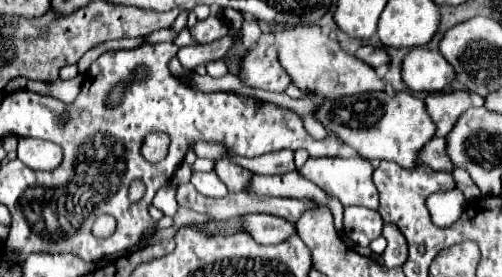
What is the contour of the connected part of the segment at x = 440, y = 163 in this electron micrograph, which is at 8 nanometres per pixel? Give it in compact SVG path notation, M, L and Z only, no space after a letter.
M434 138L424 152L420 152L422 162L428 164L430 168L452 172L454 164L450 164L450 158L446 158L446 140L444 138Z

